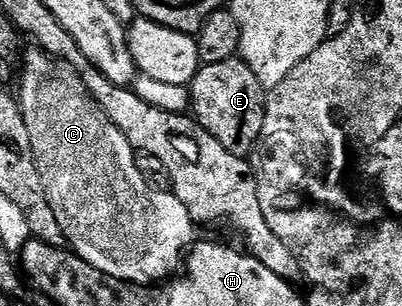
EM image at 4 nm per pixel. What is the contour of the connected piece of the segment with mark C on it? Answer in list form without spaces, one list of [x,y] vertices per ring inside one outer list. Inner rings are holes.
[[[35,46],[29,49],[24,56],[18,101],[26,118],[26,130],[30,130],[30,146],[34,150],[34,162],[42,178],[46,202],[50,202],[58,226],[62,226],[67,247],[114,280],[156,286],[175,277],[198,236],[190,210],[178,202],[172,191],[159,192],[148,185],[143,170],[136,165],[136,149],[126,134],[110,122],[106,110],[94,102],[79,74],[64,60],[55,60]]]

